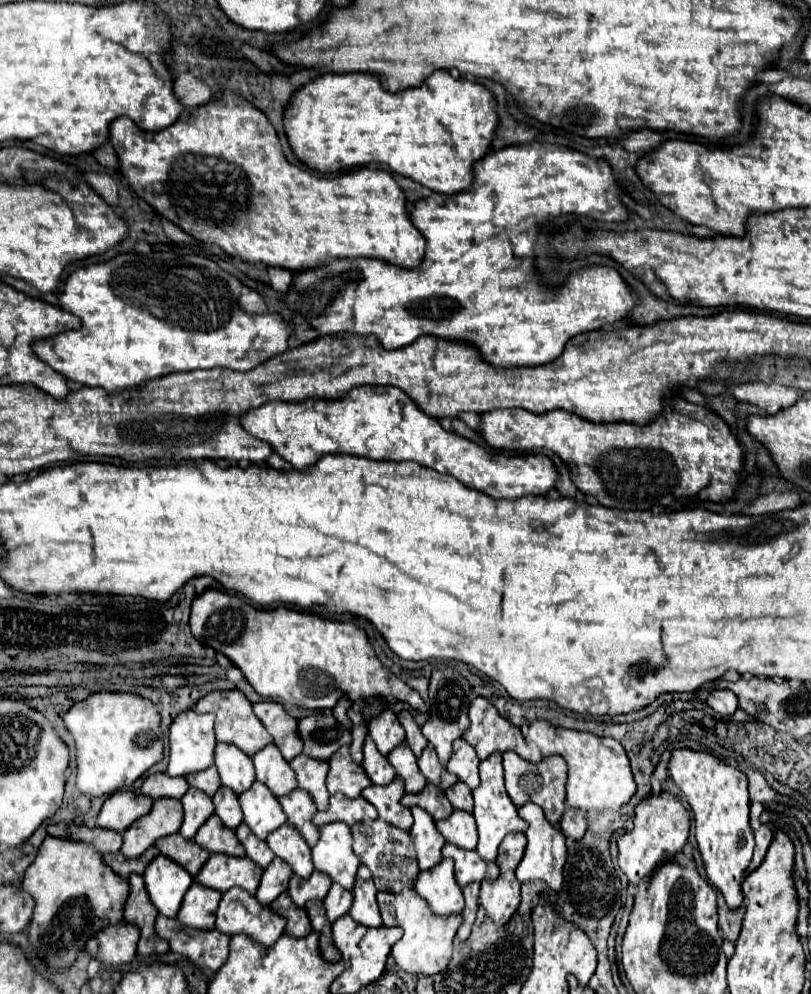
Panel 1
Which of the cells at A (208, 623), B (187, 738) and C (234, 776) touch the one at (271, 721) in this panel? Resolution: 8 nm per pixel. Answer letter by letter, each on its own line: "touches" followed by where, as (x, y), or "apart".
A: touches (272, 700)
B: apart
C: apart

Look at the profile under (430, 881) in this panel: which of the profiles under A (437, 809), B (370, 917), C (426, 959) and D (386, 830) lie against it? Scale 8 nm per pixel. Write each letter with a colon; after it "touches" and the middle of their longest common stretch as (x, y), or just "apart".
A: apart
B: apart
C: touches (431, 908)
D: touches (416, 879)

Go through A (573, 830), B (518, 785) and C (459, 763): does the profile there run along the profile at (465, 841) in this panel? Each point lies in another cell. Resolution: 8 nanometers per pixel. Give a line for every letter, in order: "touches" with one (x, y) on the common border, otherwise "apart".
A: apart
B: apart
C: apart

